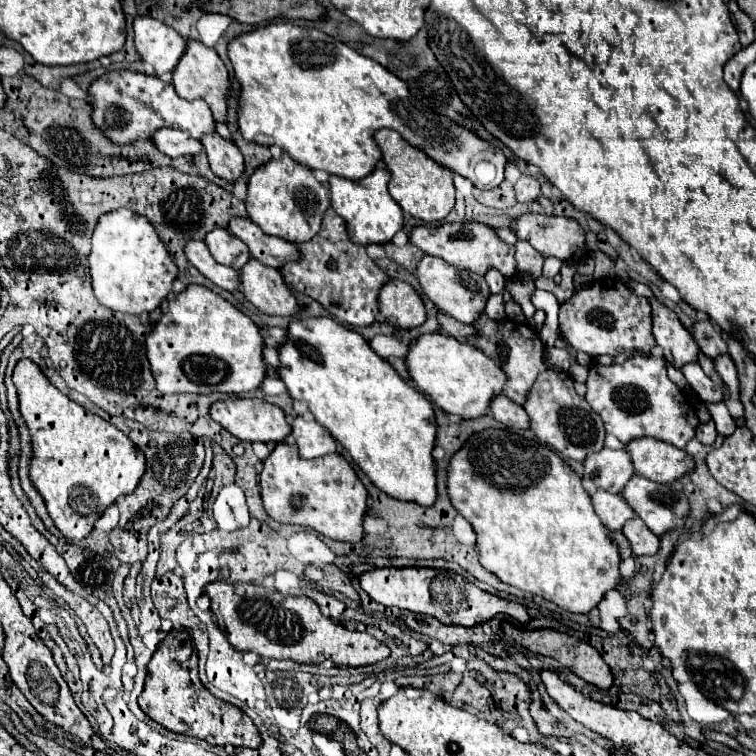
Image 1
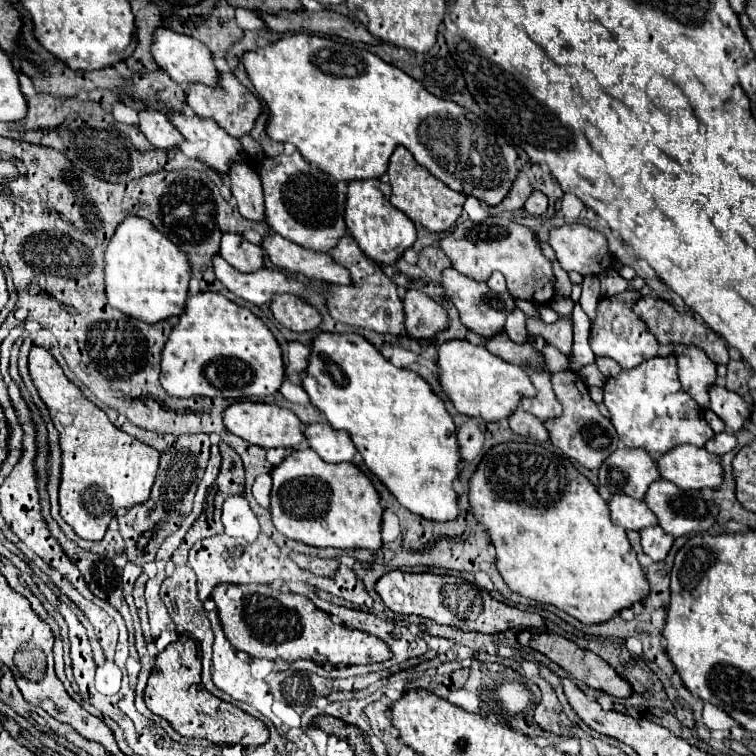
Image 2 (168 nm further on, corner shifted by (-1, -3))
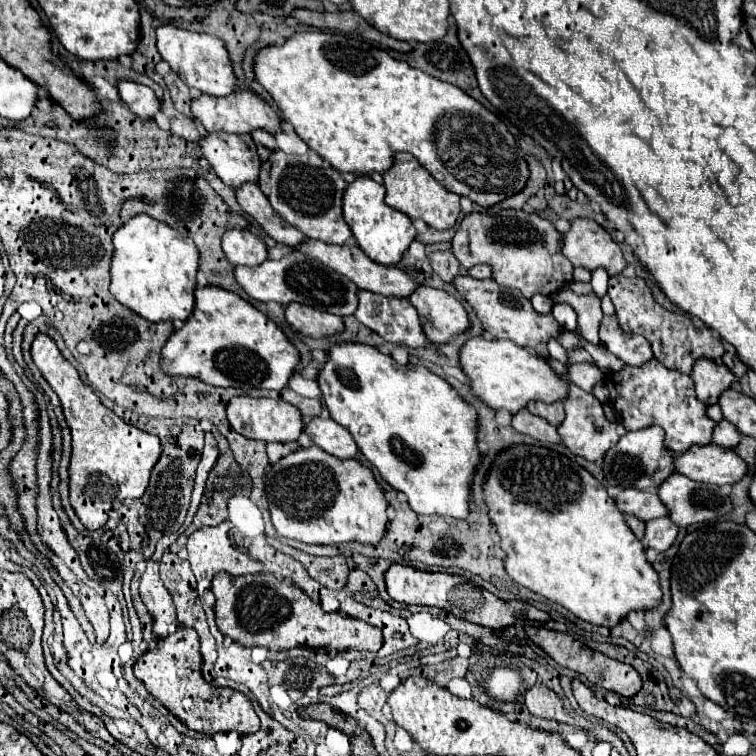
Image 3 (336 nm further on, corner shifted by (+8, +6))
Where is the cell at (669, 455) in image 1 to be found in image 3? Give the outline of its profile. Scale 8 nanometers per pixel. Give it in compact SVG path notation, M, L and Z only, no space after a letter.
M720 445L692 447L684 455L674 457L676 471L708 485L732 485L748 473L746 461L734 451Z

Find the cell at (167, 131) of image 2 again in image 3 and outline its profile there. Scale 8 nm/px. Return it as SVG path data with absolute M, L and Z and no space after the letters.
M118 81L118 93L126 107L136 113L140 119L154 119L154 115L160 111L160 103L154 95L154 91L146 85L134 83L134 81Z

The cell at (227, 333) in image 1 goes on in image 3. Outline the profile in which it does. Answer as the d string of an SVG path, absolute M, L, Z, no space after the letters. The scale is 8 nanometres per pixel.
M204 287L196 289L194 313L182 329L170 335L160 363L168 375L198 377L216 387L234 387L244 393L252 389L282 391L300 363L300 351L268 315L246 299L220 287Z

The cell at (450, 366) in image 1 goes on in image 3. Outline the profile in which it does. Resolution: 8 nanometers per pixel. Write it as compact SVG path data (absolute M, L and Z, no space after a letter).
M470 339L460 351L460 363L464 373L470 377L472 391L492 409L508 409L510 413L518 413L530 401L556 403L568 397L568 379L558 375L546 359L506 339Z

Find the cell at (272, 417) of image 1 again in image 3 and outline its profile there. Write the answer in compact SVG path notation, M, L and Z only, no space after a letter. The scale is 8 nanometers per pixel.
M234 397L230 399L228 407L228 421L230 425L242 433L248 439L258 439L258 441L278 441L278 443L290 443L290 441L298 441L304 425L302 425L302 415L300 411L282 401L282 399L256 399L256 397Z

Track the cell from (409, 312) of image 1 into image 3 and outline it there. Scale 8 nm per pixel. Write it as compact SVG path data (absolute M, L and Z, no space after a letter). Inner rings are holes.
M422 285L410 295L410 303L418 309L424 321L426 337L432 343L448 343L458 333L470 329L470 319L464 305L446 291ZM428 319L432 319L432 323Z

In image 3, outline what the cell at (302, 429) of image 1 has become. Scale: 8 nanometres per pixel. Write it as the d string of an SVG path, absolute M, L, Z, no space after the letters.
M314 417L304 427L304 433L308 433L308 437L314 441L314 445L318 445L320 449L324 449L326 453L330 453L338 459L352 459L358 453L356 441L350 435L350 431L346 431L342 425L338 425L332 419Z

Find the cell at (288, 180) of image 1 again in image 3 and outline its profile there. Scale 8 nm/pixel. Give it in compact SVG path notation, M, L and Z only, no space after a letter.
M276 151L268 161L262 163L258 187L270 199L272 207L294 227L306 233L308 239L320 239L324 243L344 245L352 231L342 215L342 195L348 187L340 171L326 163L316 153L310 155L288 155Z

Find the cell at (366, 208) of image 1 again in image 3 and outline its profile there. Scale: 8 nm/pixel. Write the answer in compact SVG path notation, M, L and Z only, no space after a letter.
M358 177L344 193L344 219L350 225L356 243L374 263L396 265L408 251L410 243L416 239L416 229L408 215L386 205L384 195L386 189L382 183L376 183L370 177Z

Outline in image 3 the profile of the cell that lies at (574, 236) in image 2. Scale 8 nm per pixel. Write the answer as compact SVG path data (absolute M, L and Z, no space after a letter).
M592 219L572 221L572 229L564 233L562 253L574 267L586 267L588 271L602 267L610 277L620 275L626 269L620 247L614 243L610 233Z

